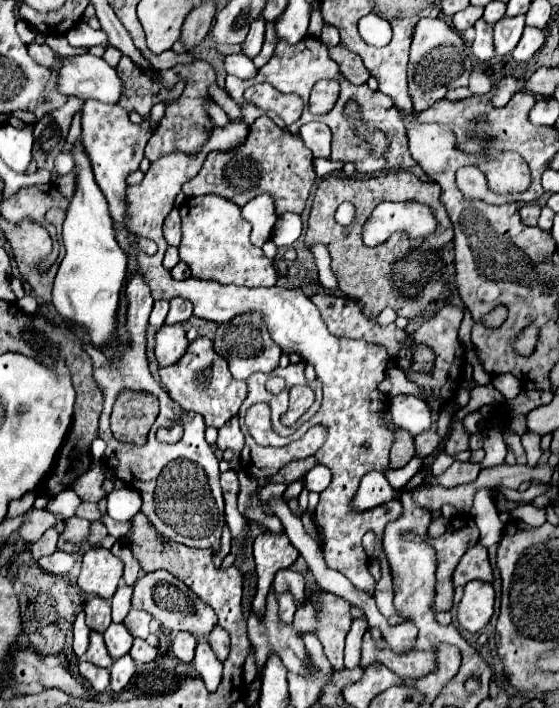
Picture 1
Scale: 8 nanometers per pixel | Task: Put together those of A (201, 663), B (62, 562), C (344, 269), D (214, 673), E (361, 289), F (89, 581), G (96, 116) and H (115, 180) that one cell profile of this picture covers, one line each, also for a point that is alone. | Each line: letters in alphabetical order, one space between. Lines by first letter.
A D
B
C E
F
G H

